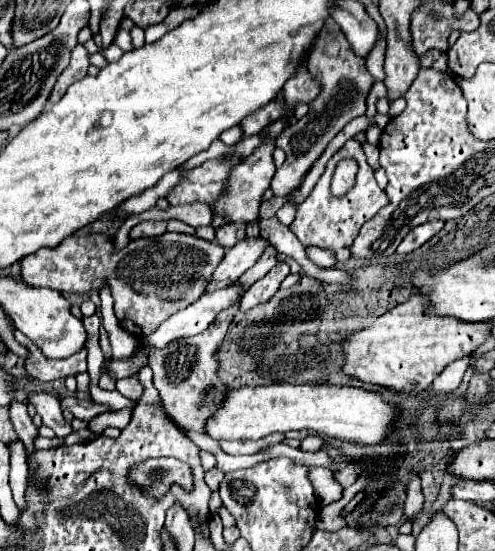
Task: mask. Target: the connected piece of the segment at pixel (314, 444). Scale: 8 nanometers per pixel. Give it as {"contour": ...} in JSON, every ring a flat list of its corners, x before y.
{"contour":[[310,435,301,442,300,449,303,451,316,451,324,445,324,440,319,435]]}

